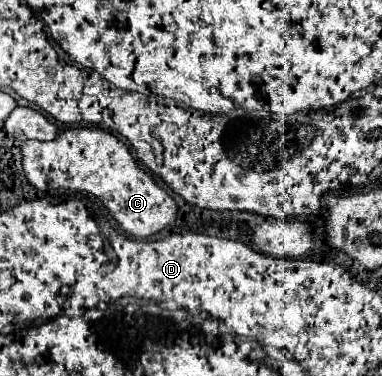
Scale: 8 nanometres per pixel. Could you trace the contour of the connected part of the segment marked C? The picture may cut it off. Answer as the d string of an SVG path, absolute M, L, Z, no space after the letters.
M74 127L60 131L54 141L24 141L22 155L24 175L32 187L38 191L66 189L96 195L130 237L150 237L176 219L174 199L136 165L128 147L104 129Z

